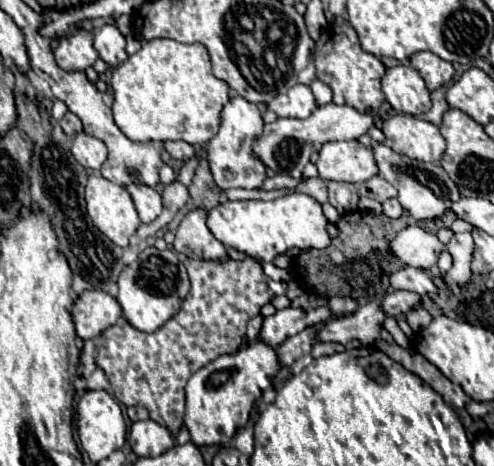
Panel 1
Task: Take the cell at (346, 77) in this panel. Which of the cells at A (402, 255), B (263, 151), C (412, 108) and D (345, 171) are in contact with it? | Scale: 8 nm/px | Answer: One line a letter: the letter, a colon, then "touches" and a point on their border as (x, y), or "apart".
A: apart
B: touches (351, 106)
C: touches (381, 87)
D: apart

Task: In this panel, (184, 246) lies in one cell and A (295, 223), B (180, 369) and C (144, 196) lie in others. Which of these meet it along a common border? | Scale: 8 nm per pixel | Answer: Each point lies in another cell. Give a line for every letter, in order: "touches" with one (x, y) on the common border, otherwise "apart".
A: touches (213, 233)
B: touches (203, 259)
C: apart

